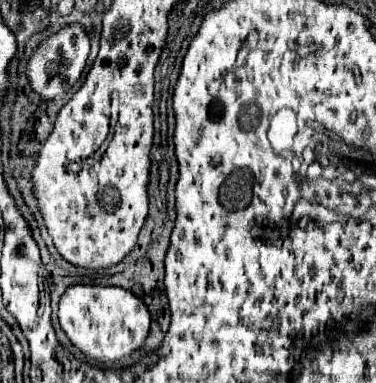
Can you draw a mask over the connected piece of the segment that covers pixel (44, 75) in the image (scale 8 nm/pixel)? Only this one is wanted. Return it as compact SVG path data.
M70 25L60 33L52 35L48 41L42 41L40 47L28 59L28 77L30 77L32 89L46 99L62 97L80 79L88 53L90 53L90 41L78 25Z

